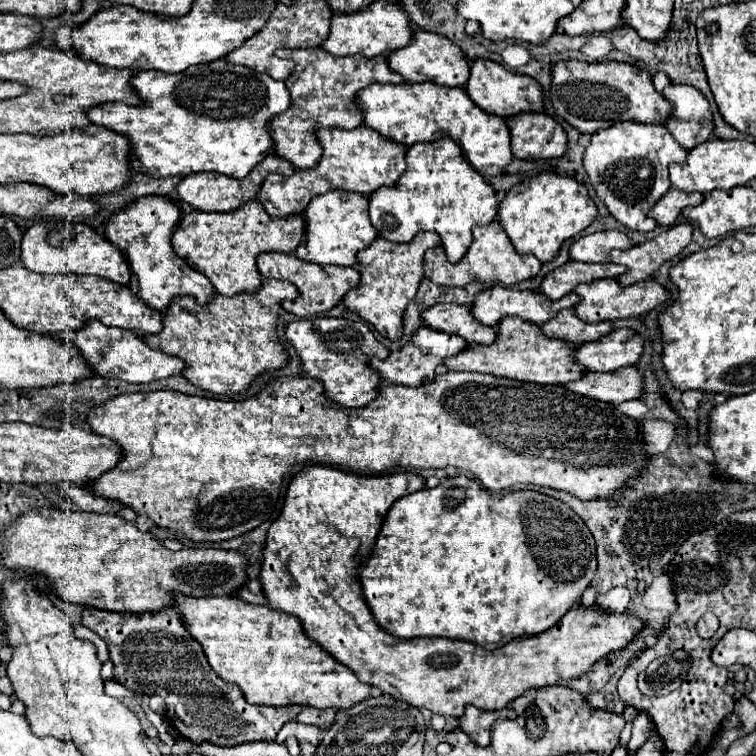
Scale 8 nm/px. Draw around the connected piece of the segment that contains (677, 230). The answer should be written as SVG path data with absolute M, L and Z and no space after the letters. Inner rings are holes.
M677 224L645 244L637 244L629 250L613 250L611 262L627 266L627 272L619 276L621 286L649 280L665 262L673 260L693 238L693 224Z

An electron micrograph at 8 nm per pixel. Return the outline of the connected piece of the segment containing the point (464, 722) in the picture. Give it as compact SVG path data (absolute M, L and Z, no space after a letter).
M469 706L465 710L465 716L461 716L459 726L465 734L469 734L477 744L487 746L491 740L491 724L497 718L515 718L517 714L509 708L503 708L501 712L481 712L475 706Z

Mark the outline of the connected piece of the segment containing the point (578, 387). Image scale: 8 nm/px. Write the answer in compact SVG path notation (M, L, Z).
M625 366L615 372L587 372L581 380L569 382L567 388L593 400L621 404L643 394L643 374L637 366Z

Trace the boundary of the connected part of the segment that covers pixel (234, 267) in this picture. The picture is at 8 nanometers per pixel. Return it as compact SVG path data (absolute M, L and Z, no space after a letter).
M251 200L237 212L229 212L229 214L227 212L213 214L213 212L199 212L199 210L185 214L173 232L171 244L177 252L177 256L181 256L187 264L191 264L195 270L199 270L201 274L205 274L211 280L217 294L235 296L235 294L255 294L261 288L263 280L261 280L261 274L257 268L259 254L263 254L263 252L291 254L301 244L303 236L305 236L305 218L303 216L287 216L285 220L277 220L265 212L265 208L259 204L259 200Z

